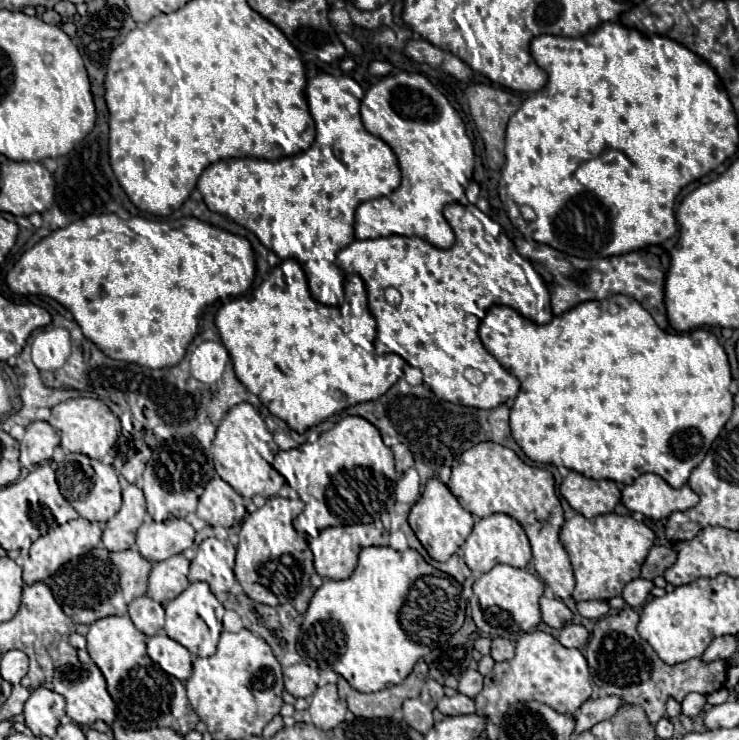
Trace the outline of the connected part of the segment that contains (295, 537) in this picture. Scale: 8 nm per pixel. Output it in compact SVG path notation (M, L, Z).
M286 479L277 496L265 498L256 495L250 499L265 499L265 506L249 514L241 524L233 572L243 592L251 600L267 606L279 606L289 602L305 586L309 586L309 576L315 572L313 554L308 543L293 528L293 514L299 516L303 502Z

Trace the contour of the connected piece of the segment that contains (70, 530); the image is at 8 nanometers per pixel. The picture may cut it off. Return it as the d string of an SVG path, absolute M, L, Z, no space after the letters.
M77 518L75 520L67 520L65 523L63 525L53 522L49 526L48 533L45 536L41 536L41 538L37 538L31 544L29 558L25 560L25 566L23 566L23 582L25 584L35 584L35 582L41 582L41 580L49 578L67 560L84 556L85 552L89 552L95 546L99 546L99 542L101 542L101 528L99 528L99 523L106 522L89 522L85 518Z

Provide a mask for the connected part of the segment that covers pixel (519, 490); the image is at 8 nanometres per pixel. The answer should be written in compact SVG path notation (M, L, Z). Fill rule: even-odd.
M481 442L461 454L461 458L453 466L453 474L447 486L459 500L459 504L473 516L485 518L503 512L515 518L523 526L531 542L535 570L541 580L549 584L559 598L565 600L571 596L575 578L569 556L559 542L559 530L565 522L563 506L555 494L555 480L549 470L525 464L513 450L501 444Z

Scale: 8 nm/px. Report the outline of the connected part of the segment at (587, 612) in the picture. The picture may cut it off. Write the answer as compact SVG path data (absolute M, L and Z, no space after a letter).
M597 600L597 602L577 602L577 610L583 618L601 618L603 614L607 614L611 608L607 602Z

